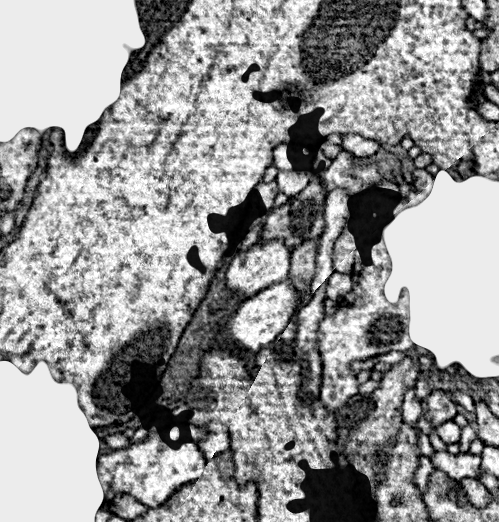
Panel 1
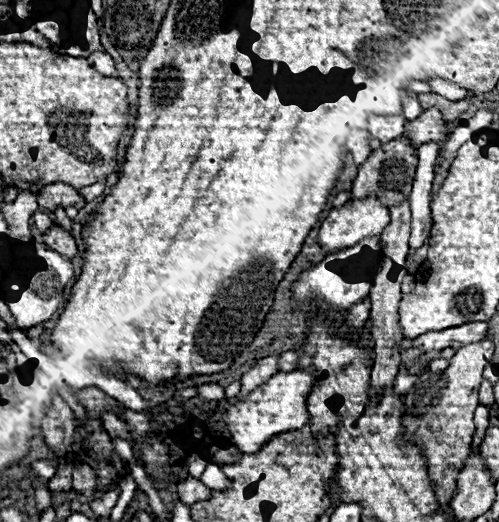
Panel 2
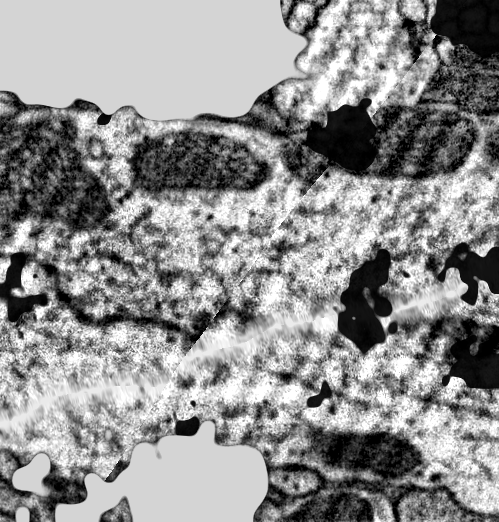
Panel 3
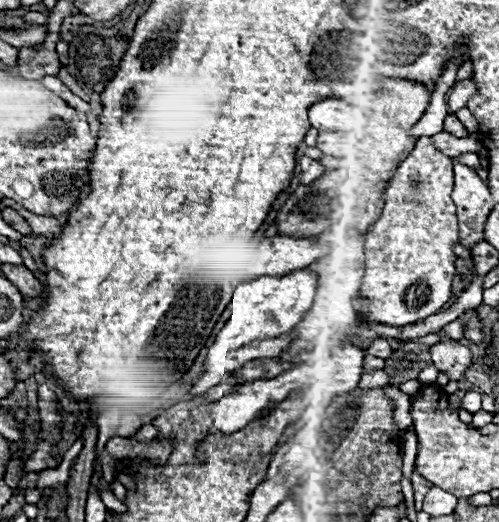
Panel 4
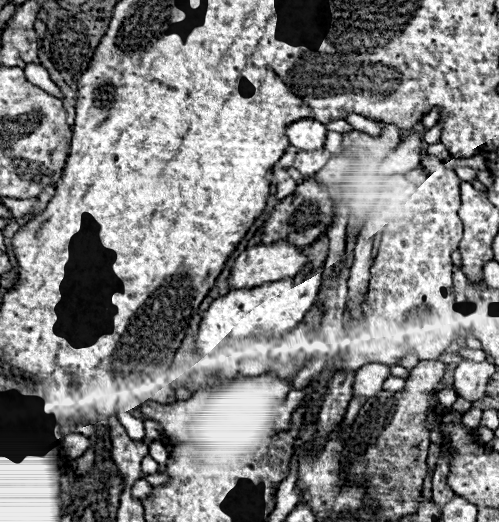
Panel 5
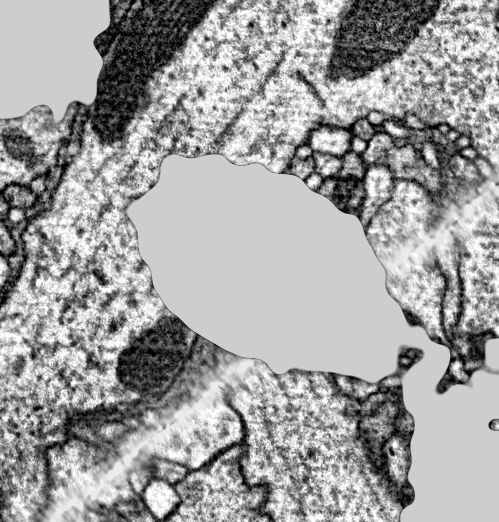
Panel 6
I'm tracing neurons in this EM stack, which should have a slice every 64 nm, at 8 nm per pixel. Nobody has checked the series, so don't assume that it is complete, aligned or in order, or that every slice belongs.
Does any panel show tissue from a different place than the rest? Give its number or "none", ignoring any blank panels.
3

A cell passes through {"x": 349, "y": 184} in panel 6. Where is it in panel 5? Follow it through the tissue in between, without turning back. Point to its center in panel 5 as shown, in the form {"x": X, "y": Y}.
{"x": 301, "y": 218}

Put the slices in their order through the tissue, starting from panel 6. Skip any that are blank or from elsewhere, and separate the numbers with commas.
6, 1, 2, 5, 4

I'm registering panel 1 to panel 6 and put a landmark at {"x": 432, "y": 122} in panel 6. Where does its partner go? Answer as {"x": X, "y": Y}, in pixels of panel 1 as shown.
{"x": 396, "y": 139}

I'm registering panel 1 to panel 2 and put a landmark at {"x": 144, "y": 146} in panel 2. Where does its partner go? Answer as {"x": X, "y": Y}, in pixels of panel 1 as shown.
{"x": 58, "y": 184}

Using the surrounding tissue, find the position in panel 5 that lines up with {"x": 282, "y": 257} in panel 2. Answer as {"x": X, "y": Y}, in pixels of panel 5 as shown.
{"x": 199, "y": 288}

